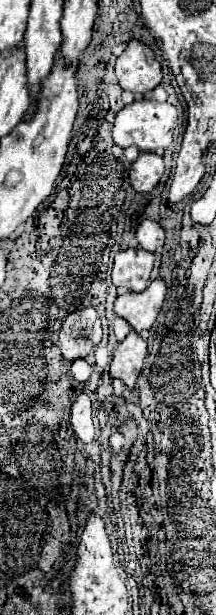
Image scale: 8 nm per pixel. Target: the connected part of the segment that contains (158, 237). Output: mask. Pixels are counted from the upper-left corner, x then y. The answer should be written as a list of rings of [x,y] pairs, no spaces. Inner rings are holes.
[[[151,219],[141,221],[135,235],[137,235],[139,245],[141,245],[143,249],[151,251],[151,253],[155,253],[157,249],[161,249],[163,243],[165,243],[165,231],[161,229],[159,223],[155,223],[155,221],[151,221]]]

